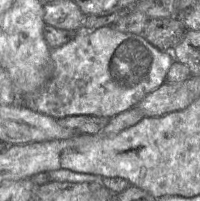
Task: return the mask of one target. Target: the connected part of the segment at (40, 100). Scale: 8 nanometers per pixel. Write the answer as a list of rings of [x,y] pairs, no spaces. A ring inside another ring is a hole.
[[[110,26],[95,30],[78,29],[71,41],[51,49],[50,55],[54,63],[51,78],[39,91],[20,96],[18,103],[55,119],[77,115],[112,118],[134,108],[147,94],[166,82],[168,70],[175,60],[171,52],[155,48],[142,35],[119,32]]]

